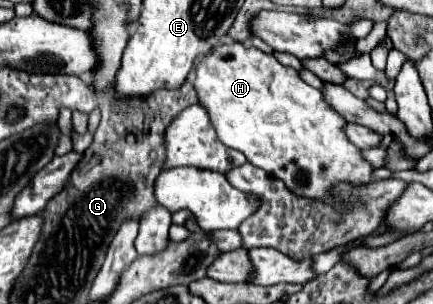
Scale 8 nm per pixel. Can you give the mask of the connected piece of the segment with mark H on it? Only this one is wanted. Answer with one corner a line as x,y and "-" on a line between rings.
231,41
217,45
213,51
199,57
195,61
193,75
193,87
197,91
199,103
209,113
221,143
245,153
247,161
255,167
261,167
269,175
283,179
293,193
311,199
333,201
329,197
333,183
363,185
371,181
371,165
343,133
345,119
323,101
319,89
307,85
295,69
281,65
273,55
239,41

